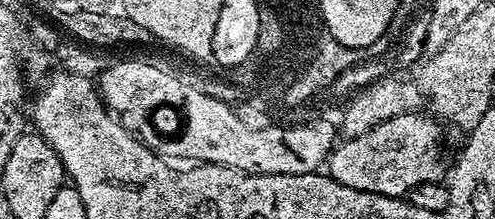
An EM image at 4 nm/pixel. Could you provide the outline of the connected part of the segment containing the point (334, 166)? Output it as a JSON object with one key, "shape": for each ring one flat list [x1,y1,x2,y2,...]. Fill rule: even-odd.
{"shape":[[405,111,389,121,380,121,373,129,333,148,326,162,327,176,346,187,354,187,354,191,407,198,420,185,442,178,444,157,440,154,439,128,431,116,419,117,416,111]]}

